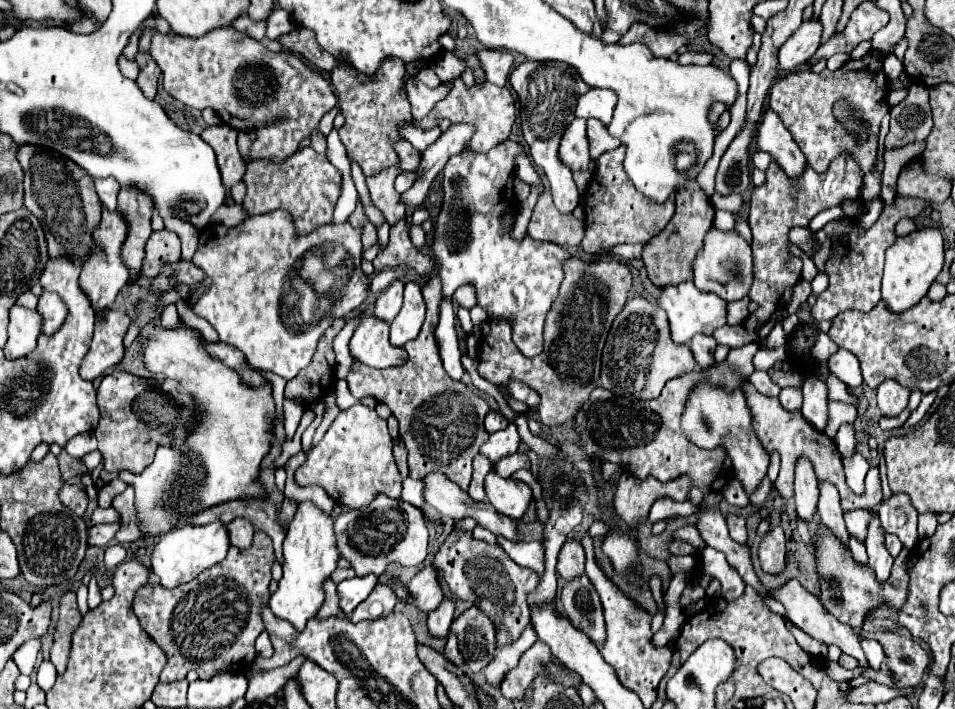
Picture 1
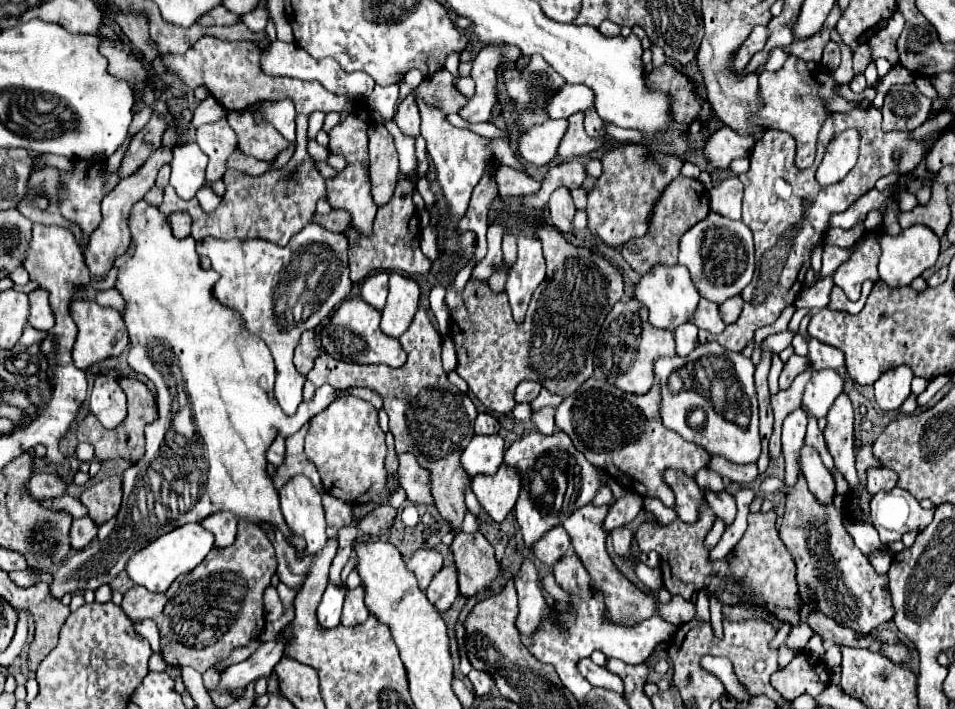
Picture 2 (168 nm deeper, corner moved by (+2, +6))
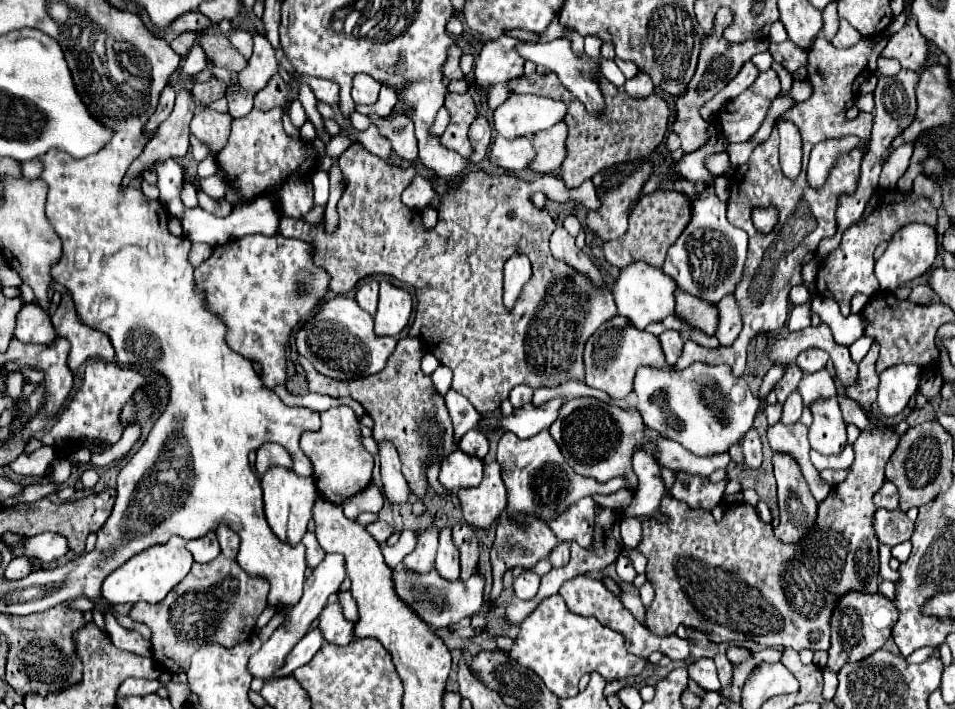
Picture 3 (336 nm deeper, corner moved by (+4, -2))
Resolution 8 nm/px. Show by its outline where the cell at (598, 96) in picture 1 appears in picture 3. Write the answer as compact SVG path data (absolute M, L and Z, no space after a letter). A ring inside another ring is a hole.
M511 95L495 109L493 127L501 137L513 139L553 127L563 121L563 115L567 115L563 101L539 95Z

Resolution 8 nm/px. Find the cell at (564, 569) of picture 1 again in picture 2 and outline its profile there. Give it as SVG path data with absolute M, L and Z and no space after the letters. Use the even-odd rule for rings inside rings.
M557 525L551 531L547 531L539 541L535 541L531 551L541 563L555 565L557 559L561 559L569 551L569 547L571 547L569 535L565 535L563 527Z

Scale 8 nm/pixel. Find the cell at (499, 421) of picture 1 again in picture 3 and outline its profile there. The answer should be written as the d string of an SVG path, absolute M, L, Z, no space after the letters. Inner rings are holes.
M471 429L469 433L465 433L459 441L459 449L469 453L469 455L477 455L479 459L483 459L489 451L489 441L487 435L483 435L483 431L475 431Z

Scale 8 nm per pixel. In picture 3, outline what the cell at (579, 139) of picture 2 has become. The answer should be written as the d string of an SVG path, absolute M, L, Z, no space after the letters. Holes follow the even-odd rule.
M557 123L551 129L539 131L533 135L537 157L531 163L531 169L539 173L553 173L563 165L567 157L567 123Z

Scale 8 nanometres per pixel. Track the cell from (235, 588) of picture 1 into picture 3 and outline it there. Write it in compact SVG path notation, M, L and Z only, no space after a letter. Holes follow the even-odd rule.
M223 525L217 527L221 555L205 565L193 565L183 583L175 585L163 603L135 603L129 617L151 629L153 659L167 673L187 673L193 653L203 643L235 647L249 635L247 619L257 619L267 605L267 581L239 569L239 535Z

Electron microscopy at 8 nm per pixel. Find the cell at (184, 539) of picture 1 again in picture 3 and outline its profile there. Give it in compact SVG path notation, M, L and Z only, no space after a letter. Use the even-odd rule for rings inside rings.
M171 537L163 545L153 545L139 555L131 557L123 567L113 571L105 581L103 581L103 597L117 605L117 603L135 603L135 601L147 601L147 603L159 603L165 599L165 595L185 579L187 571L191 571L193 559L191 553L185 547L185 539Z

